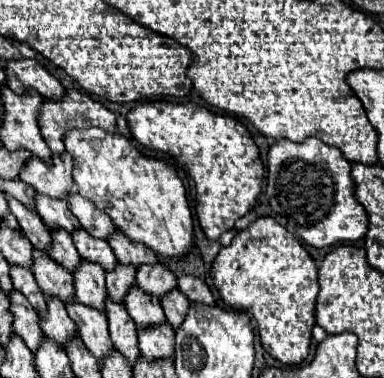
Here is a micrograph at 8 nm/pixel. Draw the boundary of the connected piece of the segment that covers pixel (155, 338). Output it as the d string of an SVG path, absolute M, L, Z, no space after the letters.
M166 323L162 329L146 329L146 333L138 333L138 347L142 357L148 361L156 359L174 359L174 329Z

